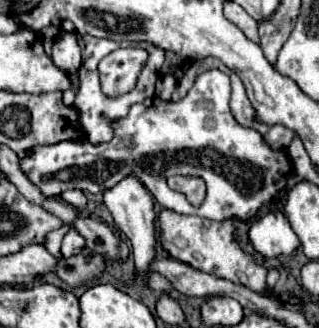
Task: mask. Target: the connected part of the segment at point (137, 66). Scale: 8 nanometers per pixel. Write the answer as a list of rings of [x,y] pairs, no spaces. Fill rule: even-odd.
[[[120,48],[105,56],[98,64],[101,87],[105,87],[107,97],[119,97],[131,91],[139,79],[139,71],[143,69],[143,63],[147,63],[147,51],[133,48]]]

